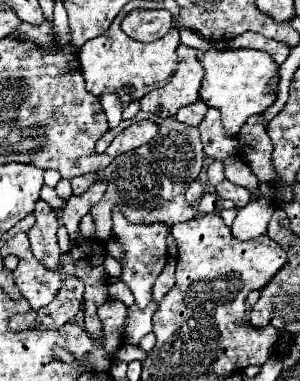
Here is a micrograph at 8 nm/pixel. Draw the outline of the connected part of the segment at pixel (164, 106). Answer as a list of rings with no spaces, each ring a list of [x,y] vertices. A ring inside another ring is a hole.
[[[179,45],[177,55],[179,55],[177,73],[163,89],[155,89],[139,101],[143,111],[151,111],[167,117],[167,115],[175,115],[179,107],[195,103],[199,99],[199,87],[205,71],[197,59],[197,49]]]

